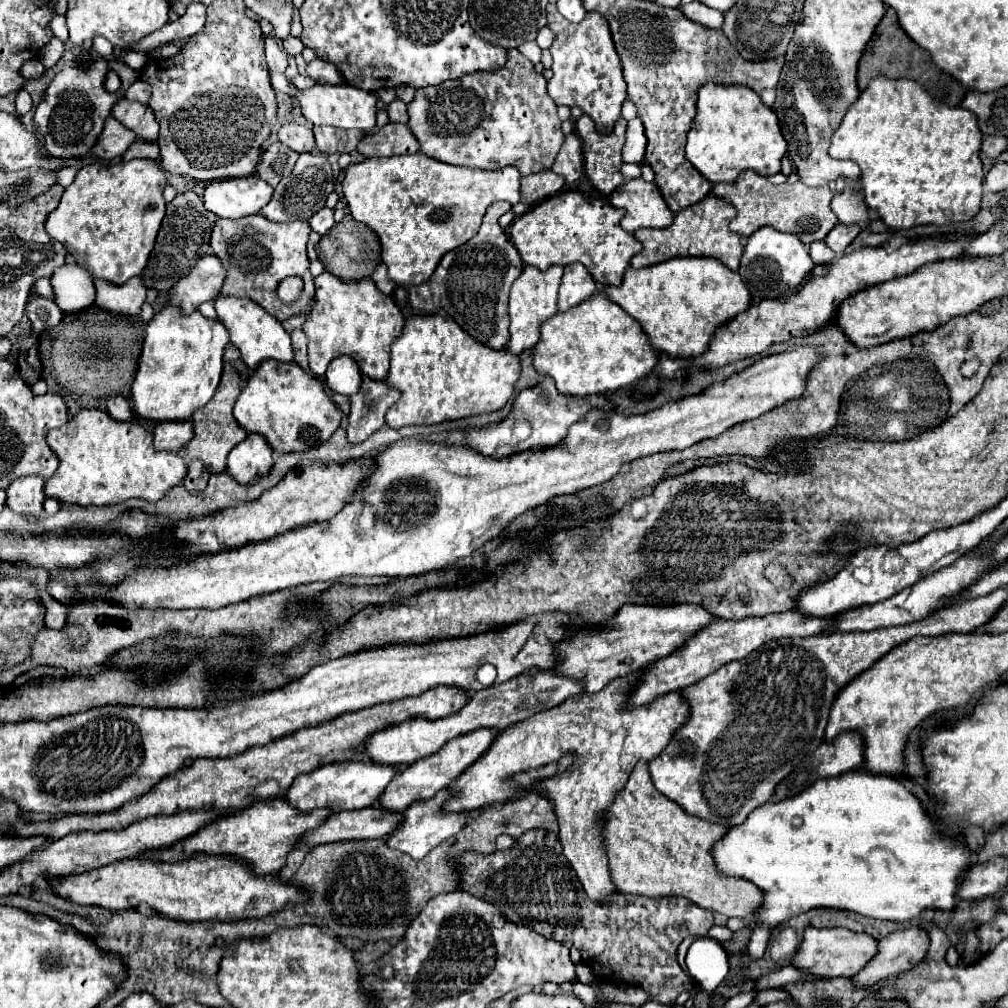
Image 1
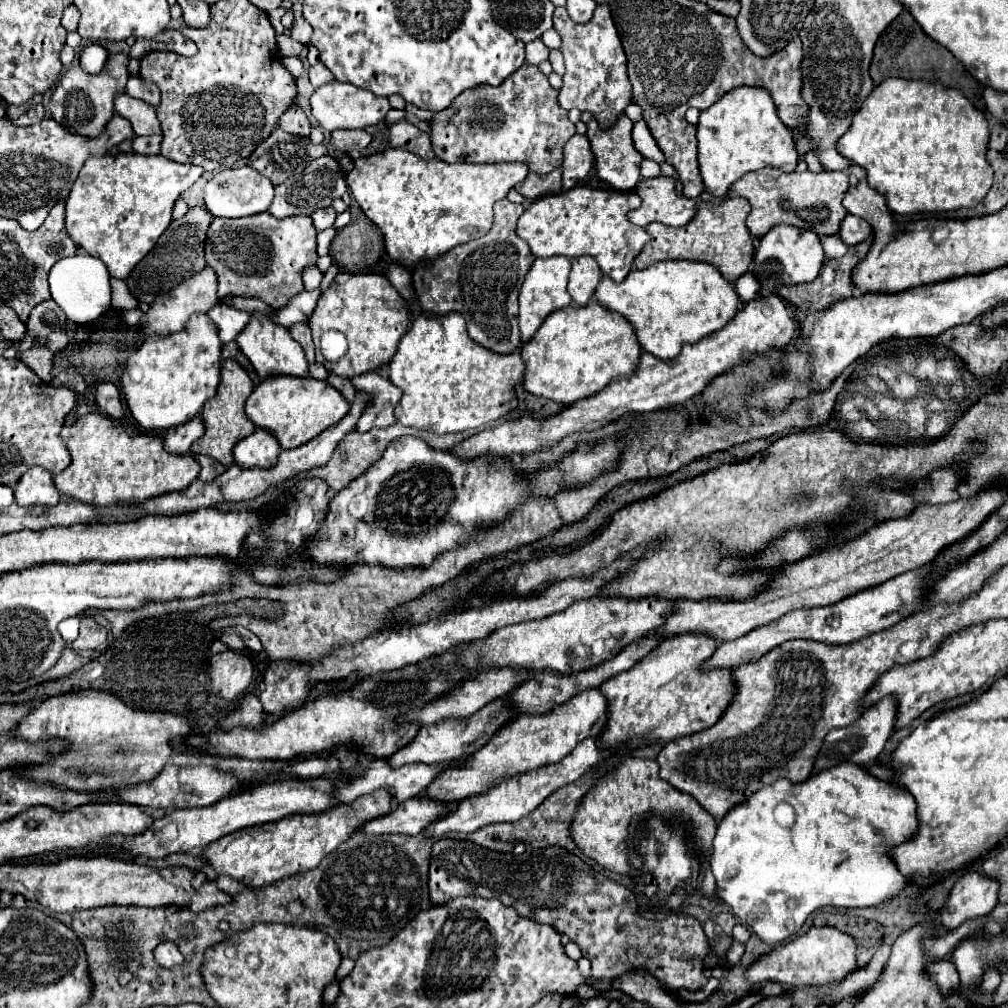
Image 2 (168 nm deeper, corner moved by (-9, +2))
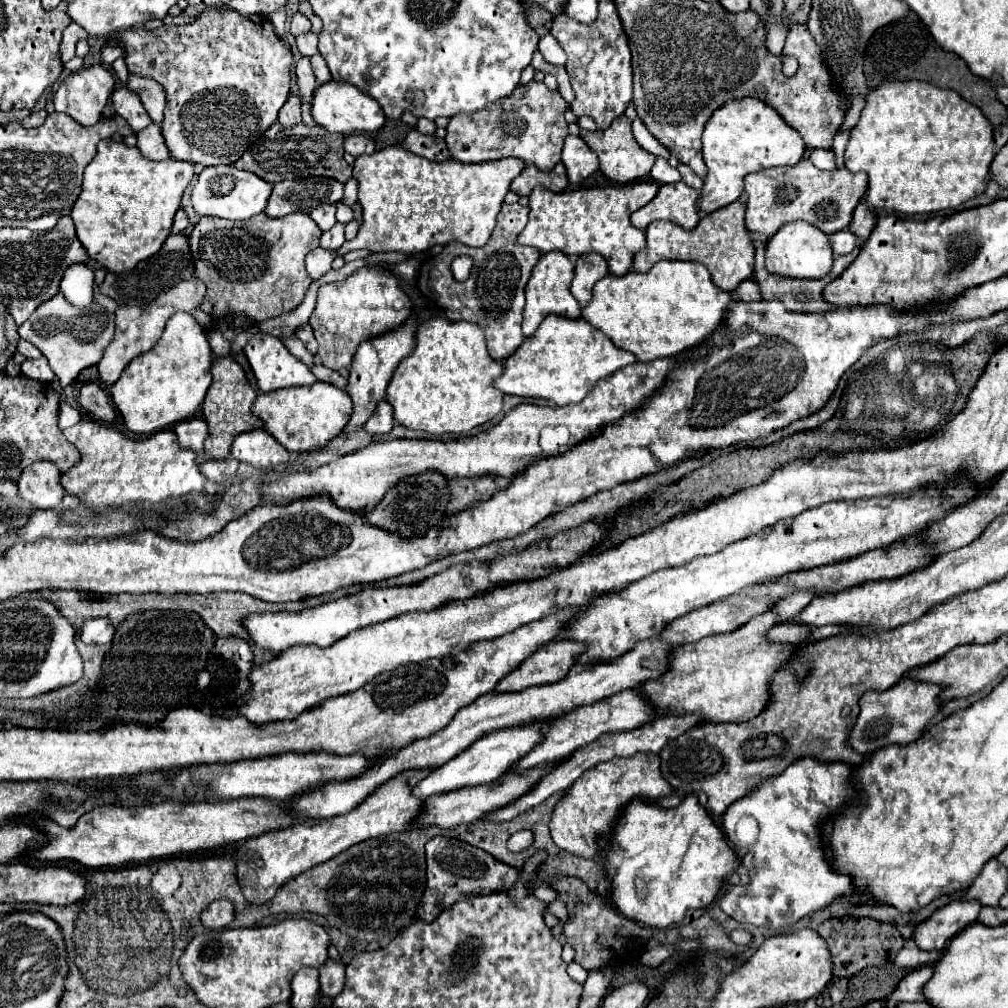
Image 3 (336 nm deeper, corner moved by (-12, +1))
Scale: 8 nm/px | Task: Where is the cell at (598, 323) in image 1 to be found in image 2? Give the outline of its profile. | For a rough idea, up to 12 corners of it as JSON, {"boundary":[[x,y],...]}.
{"boundary":[[592,299],[522,347],[528,393],[566,405],[630,377],[634,327]]}

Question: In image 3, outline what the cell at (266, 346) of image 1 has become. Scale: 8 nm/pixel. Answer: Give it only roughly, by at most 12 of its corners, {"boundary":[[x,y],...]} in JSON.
{"boundary":[[255,334],[245,356],[259,392],[313,384],[279,338]]}

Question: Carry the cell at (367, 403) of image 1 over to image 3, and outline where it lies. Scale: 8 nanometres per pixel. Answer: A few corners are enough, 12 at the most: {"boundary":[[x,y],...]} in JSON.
{"boundary":[[387,400],[365,422],[369,434],[389,434],[395,420]]}

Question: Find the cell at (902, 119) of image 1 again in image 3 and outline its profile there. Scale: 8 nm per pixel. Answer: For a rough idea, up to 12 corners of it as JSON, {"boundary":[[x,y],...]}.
{"boundary":[[883,82],[845,168],[873,208],[985,190],[993,126],[931,82]]}

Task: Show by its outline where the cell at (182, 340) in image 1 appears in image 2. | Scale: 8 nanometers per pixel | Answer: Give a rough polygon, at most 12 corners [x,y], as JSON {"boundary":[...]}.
{"boundary":[[206,313],[150,335],[122,373],[144,429],[202,411],[220,385],[222,341]]}

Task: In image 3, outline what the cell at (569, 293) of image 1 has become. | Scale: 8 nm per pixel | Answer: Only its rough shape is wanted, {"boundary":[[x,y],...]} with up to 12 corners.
{"boundary":[[601,254],[577,258],[571,292],[581,306],[589,304],[595,282],[609,274]]}

